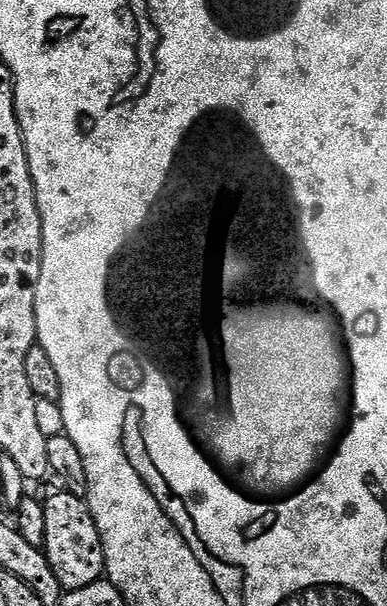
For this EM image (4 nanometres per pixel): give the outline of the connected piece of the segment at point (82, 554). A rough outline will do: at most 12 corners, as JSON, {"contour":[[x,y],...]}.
{"contour":[[61,490],[43,503],[43,549],[64,590],[105,577],[87,501]]}

